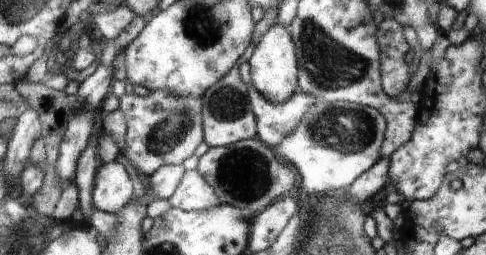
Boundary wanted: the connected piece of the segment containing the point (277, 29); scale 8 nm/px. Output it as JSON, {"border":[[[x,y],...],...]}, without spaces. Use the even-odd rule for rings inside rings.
{"border":[[[279,23],[272,25],[254,47],[254,52],[248,60],[250,84],[272,102],[290,100],[290,96],[298,89],[298,84],[296,50],[288,28]]]}

